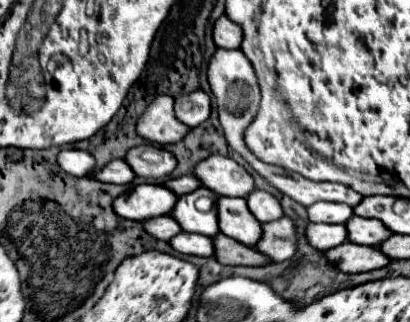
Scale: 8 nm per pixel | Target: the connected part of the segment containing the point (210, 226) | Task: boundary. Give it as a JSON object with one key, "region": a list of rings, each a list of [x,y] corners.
{"region":[[[199,187],[199,189],[195,189],[193,193],[181,195],[169,215],[179,223],[179,227],[181,227],[183,231],[213,237],[215,233],[219,233],[217,213],[215,213],[215,209],[211,209],[211,211],[207,211],[207,213],[199,211],[199,209],[195,207],[195,201],[197,201],[199,197],[213,197],[213,199],[217,199],[217,195],[213,195],[209,189]]]}

